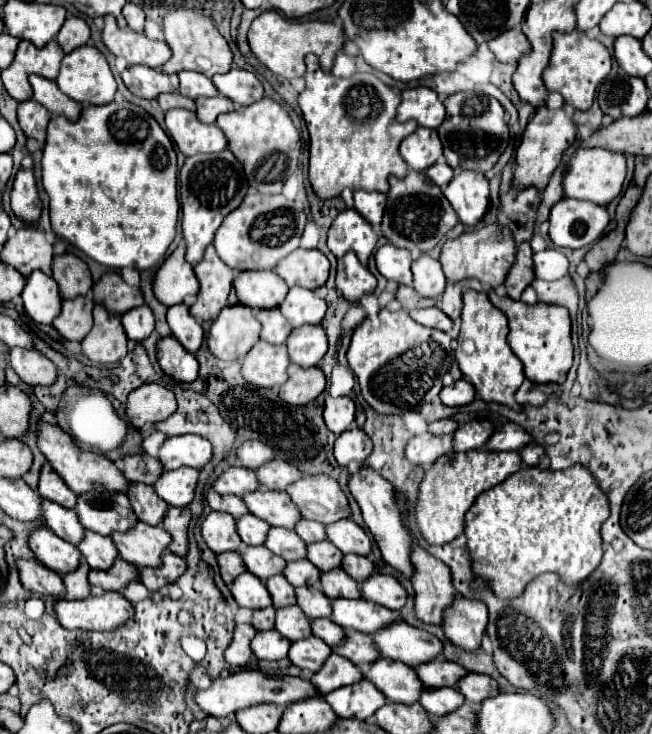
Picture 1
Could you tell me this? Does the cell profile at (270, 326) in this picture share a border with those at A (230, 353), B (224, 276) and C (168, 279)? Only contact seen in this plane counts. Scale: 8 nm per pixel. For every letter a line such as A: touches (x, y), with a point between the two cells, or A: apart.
A: touches (259, 323)
B: apart
C: apart

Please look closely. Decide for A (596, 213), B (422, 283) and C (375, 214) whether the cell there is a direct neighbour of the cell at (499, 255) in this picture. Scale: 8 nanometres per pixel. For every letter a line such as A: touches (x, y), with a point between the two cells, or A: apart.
A: apart
B: touches (442, 271)
C: apart

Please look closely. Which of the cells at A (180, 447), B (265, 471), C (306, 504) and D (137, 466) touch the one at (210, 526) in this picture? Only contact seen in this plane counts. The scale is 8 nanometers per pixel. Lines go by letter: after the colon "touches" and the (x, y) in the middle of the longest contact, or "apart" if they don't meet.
A: apart
B: apart
C: apart
D: apart

